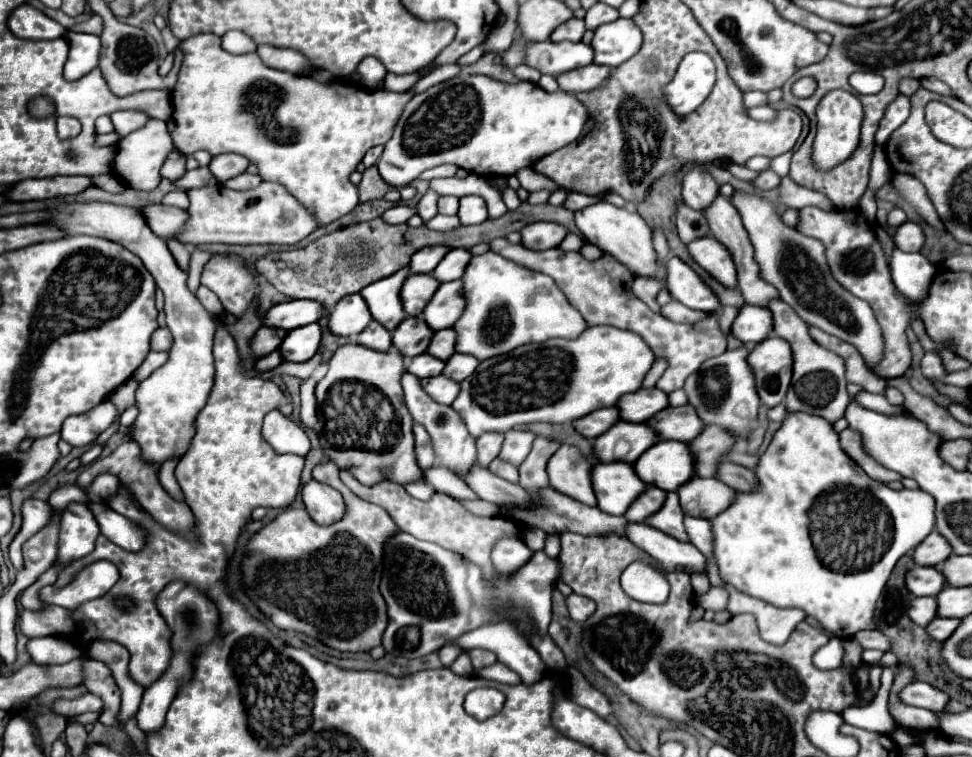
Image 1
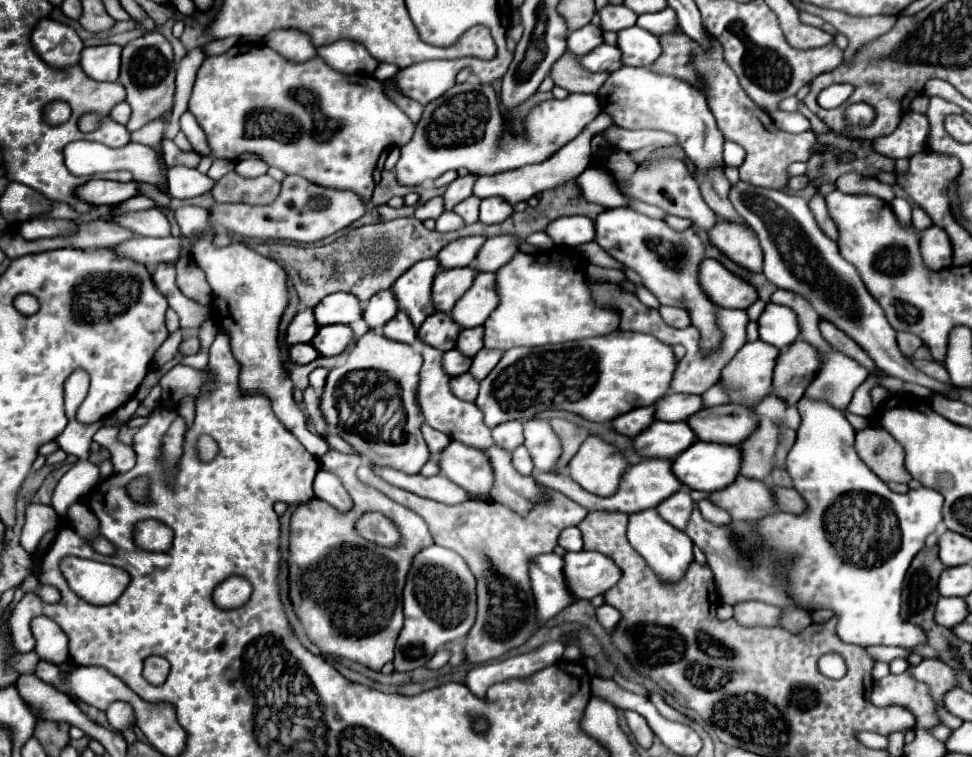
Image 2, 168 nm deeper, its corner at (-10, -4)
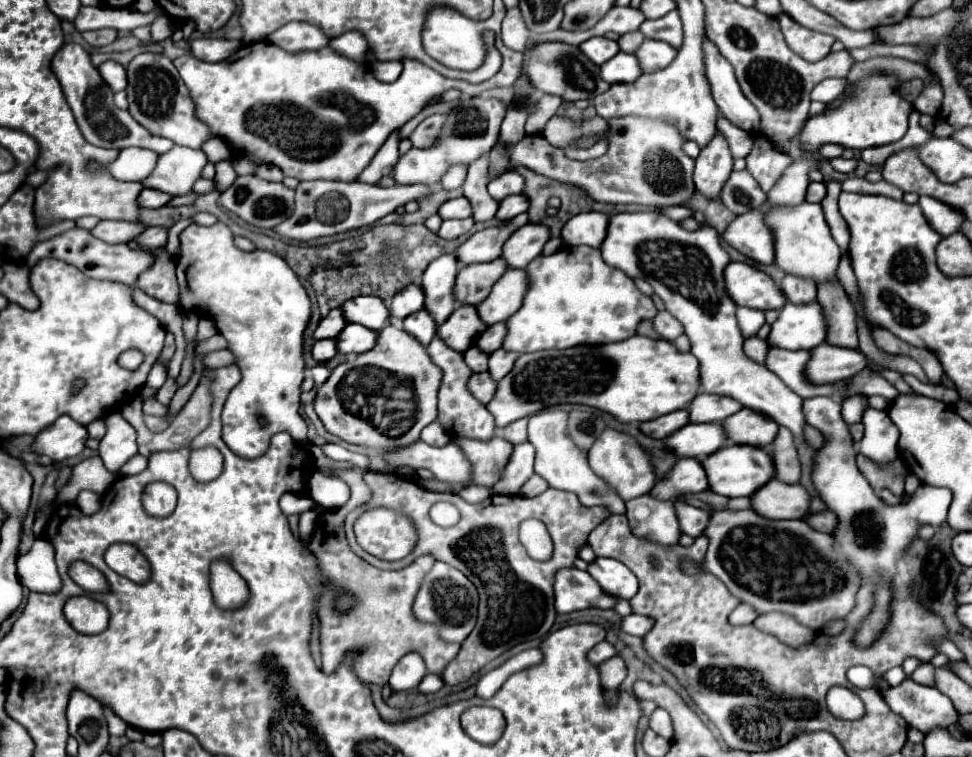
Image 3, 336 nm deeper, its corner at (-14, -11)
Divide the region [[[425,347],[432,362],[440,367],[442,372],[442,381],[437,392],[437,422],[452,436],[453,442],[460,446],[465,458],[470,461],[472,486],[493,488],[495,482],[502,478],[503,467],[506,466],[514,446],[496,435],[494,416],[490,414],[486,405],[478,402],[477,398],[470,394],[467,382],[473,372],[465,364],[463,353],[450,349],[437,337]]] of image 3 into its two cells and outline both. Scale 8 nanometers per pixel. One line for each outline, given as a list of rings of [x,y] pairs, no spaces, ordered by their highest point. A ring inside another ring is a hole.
[[[437,337],[425,347],[432,362],[440,367],[442,372],[442,381],[437,392],[437,422],[442,429],[452,437],[471,438],[481,442],[488,442],[494,438],[496,435],[494,416],[490,414],[486,405],[478,402],[468,390],[467,382],[473,372],[465,364],[463,353],[450,349],[441,338]]]
[[[497,435],[488,442],[461,437],[452,437],[452,440],[471,463],[472,486],[493,488],[495,482],[502,478],[513,444]]]

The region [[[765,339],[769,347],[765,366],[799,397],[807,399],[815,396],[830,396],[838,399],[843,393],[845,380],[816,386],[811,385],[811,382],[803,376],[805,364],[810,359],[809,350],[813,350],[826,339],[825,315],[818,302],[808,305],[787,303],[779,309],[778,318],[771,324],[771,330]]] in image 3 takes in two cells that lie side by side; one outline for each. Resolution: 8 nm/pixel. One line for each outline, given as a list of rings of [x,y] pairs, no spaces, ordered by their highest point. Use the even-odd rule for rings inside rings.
[[[787,303],[779,309],[778,318],[771,324],[765,339],[768,347],[790,351],[813,350],[826,339],[825,315],[820,304]]]
[[[769,347],[765,366],[802,399],[815,398],[815,396],[830,396],[838,399],[845,389],[845,380],[825,385],[811,385],[811,382],[803,376],[805,364],[809,359],[809,350],[790,351]]]

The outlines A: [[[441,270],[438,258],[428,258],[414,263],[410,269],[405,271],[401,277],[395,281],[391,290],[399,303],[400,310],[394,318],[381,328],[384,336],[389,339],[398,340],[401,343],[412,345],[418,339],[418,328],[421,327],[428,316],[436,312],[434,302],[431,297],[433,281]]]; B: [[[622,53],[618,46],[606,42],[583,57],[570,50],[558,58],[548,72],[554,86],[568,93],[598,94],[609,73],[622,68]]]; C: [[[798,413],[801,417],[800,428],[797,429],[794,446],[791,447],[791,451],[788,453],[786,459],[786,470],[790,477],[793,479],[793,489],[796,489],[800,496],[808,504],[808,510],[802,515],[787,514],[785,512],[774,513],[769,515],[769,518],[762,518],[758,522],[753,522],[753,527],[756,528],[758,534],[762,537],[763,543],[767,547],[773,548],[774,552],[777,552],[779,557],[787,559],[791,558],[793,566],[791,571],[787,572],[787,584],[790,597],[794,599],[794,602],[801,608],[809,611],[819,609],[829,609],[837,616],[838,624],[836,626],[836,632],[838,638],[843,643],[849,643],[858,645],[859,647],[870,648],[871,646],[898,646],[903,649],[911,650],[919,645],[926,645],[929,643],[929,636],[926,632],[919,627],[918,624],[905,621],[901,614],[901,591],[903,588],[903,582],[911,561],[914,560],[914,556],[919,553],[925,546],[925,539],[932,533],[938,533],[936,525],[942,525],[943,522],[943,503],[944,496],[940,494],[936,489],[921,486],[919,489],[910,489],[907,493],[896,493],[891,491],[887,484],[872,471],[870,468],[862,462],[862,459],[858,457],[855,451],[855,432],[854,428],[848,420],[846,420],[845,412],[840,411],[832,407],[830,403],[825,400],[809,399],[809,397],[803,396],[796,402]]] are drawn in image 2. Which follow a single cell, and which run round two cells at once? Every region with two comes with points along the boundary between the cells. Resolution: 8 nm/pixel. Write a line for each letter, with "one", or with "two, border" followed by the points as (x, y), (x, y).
A: two, border (400, 310), (405, 310), (408, 313), (409, 318), (417, 328)
B: two, border (579, 57), (578, 61), (590, 71), (604, 71), (608, 74)
C: one

